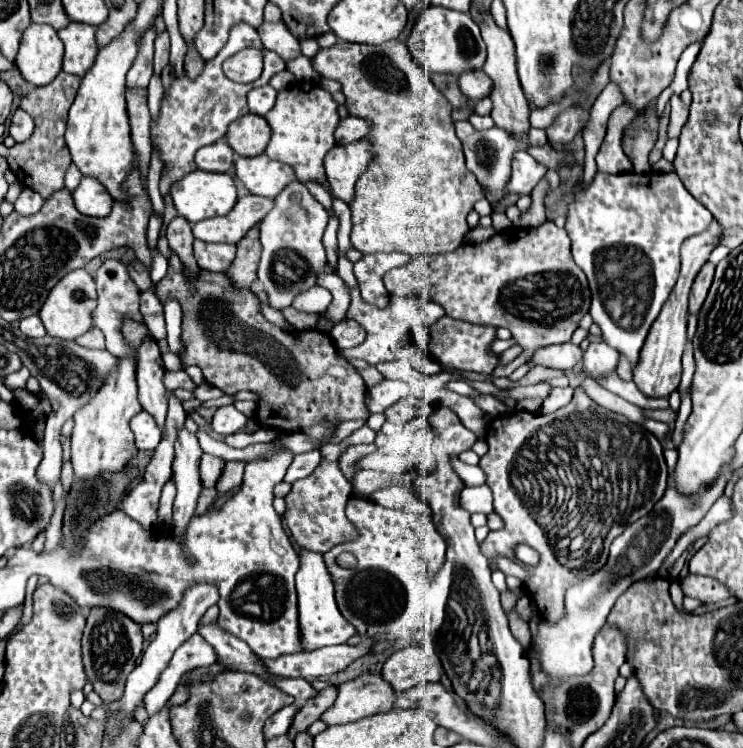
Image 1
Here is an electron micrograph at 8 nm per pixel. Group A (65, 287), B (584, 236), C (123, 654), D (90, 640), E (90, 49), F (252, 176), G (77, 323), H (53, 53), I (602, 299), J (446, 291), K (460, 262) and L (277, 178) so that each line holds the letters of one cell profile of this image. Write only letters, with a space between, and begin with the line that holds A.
A G
B I
C D
E
F L
H
J K

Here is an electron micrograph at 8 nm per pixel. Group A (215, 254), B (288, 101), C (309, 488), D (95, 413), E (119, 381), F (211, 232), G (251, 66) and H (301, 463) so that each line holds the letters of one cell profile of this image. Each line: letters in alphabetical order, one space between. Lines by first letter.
A
B
C
D E
F
G
H

